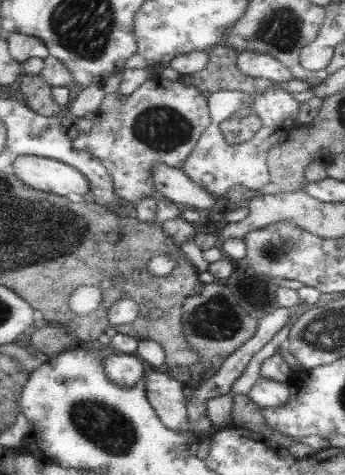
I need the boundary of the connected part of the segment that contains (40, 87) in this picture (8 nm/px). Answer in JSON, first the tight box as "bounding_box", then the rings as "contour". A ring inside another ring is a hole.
{"bounding_box":[19,74,60,117],"contour":[[[24,74],[19,84],[20,101],[34,113],[50,117],[60,111],[60,106],[51,98],[51,87],[42,78]]]}

